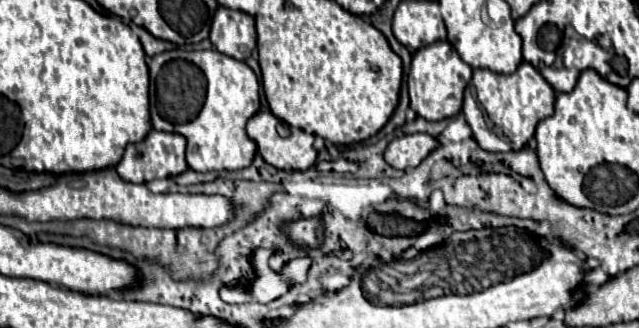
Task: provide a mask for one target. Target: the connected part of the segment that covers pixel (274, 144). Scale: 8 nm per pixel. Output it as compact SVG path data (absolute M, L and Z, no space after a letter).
M260 110L248 120L246 132L256 142L258 154L274 168L308 170L316 162L314 134L298 130L284 138L276 132L276 124L278 118L270 110Z

